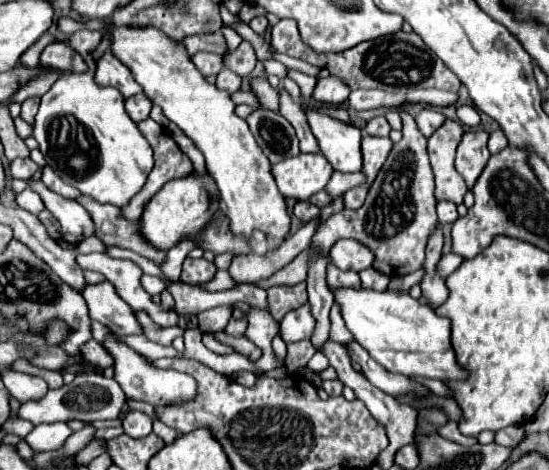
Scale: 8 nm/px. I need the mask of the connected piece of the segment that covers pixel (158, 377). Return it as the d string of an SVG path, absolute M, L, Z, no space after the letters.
M114 336L104 342L104 348L114 358L114 370L116 370L114 378L116 378L116 382L120 384L120 388L124 390L124 394L128 398L144 400L144 402L148 402L152 406L162 406L162 404L178 404L178 402L184 402L184 400L192 400L192 396L196 394L196 382L192 380L192 376L182 374L182 372L154 368L146 358L136 354L126 344L118 342Z

